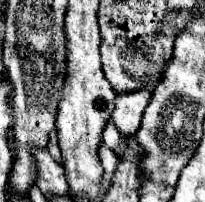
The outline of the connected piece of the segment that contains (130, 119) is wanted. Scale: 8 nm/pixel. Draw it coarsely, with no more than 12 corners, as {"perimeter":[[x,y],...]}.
{"perimeter":[[152,87],[118,95],[112,119],[120,135],[132,137],[140,127]]}

